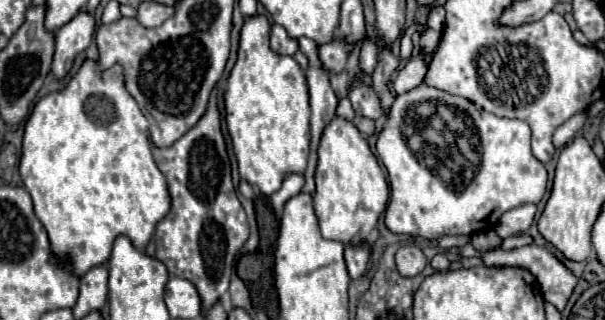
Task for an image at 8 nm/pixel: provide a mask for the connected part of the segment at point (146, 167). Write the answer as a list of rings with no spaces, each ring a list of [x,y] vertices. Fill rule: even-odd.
[[[85,59],[83,65],[79,67],[79,71],[71,77],[71,81],[61,89],[61,91],[53,91],[49,95],[45,95],[35,107],[31,117],[25,123],[25,137],[23,137],[23,153],[21,153],[21,161],[19,161],[19,175],[21,181],[25,185],[25,189],[29,191],[33,205],[35,205],[35,215],[39,217],[39,221],[43,223],[43,227],[49,233],[49,241],[51,241],[51,249],[55,253],[55,257],[59,255],[61,259],[57,261],[65,261],[69,259],[73,263],[73,273],[83,277],[91,267],[103,265],[107,263],[109,255],[111,255],[111,247],[113,247],[113,239],[117,235],[127,235],[135,247],[145,247],[147,241],[151,239],[155,225],[167,215],[169,211],[169,191],[167,191],[167,181],[163,177],[163,173],[157,169],[155,161],[153,161],[153,153],[151,153],[151,141],[149,141],[149,121],[143,115],[143,111],[139,109],[137,101],[133,101],[131,93],[125,89],[125,75],[123,75],[123,67],[121,65],[113,65],[109,69],[99,69],[99,63],[93,59]]]

